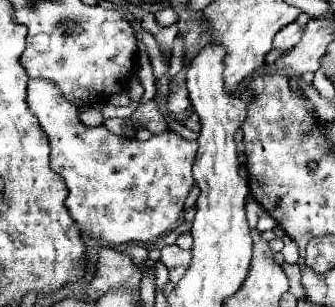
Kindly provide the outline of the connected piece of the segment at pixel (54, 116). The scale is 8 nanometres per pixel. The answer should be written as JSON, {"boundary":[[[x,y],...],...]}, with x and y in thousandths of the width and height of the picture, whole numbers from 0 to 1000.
{"boundary":[[[87,257],[81,342],[116,388],[116,407],[146,453],[152,550],[182,570],[200,603],[206,635],[194,668],[248,765],[307,779],[325,798],[373,798],[397,779],[469,779],[528,726],[534,694],[552,674],[552,642],[582,596],[570,544],[588,498],[588,459],[558,459],[516,427],[457,440],[439,459],[409,459],[385,446],[355,446],[319,427],[307,407],[260,414],[236,388],[230,342],[212,342],[182,309],[182,290],[164,283],[164,270],[146,257]]]}

